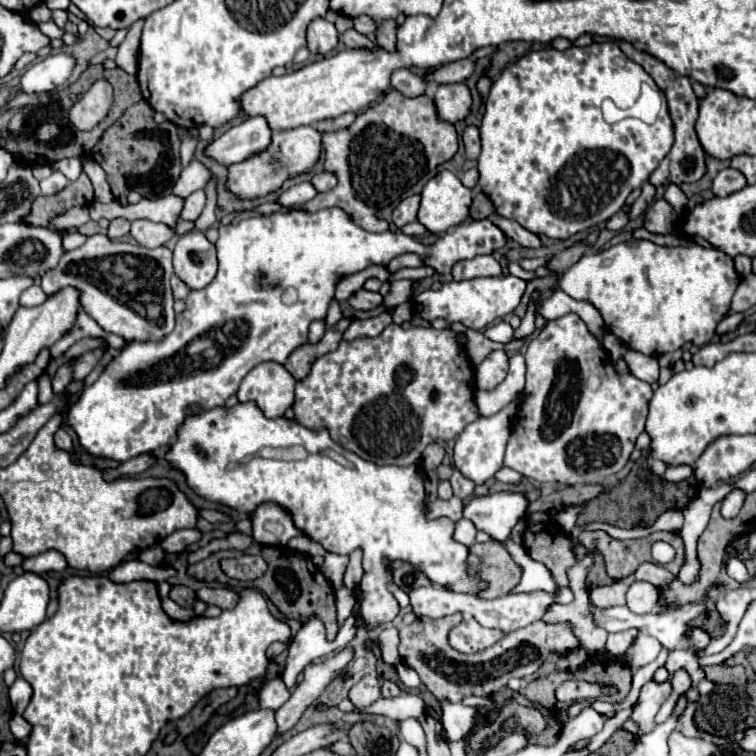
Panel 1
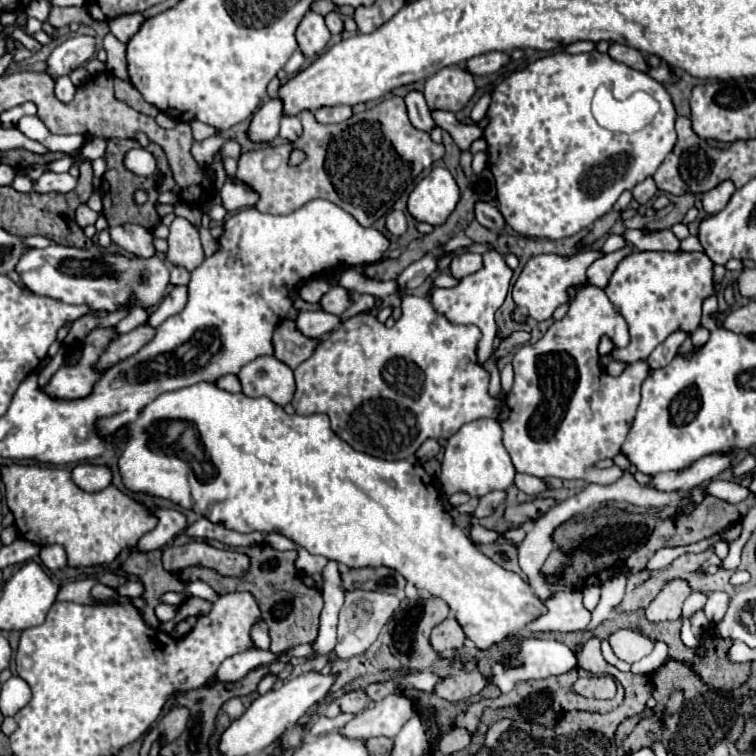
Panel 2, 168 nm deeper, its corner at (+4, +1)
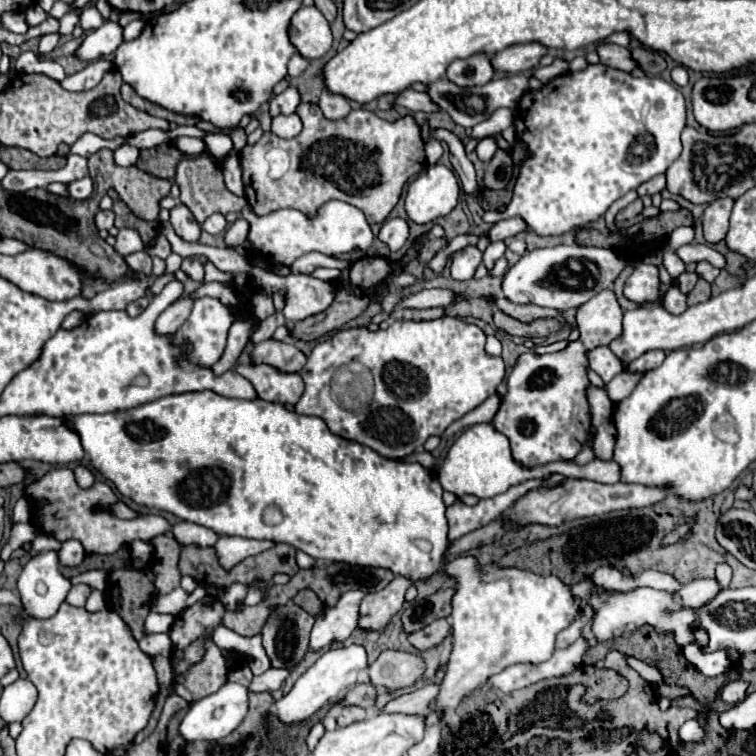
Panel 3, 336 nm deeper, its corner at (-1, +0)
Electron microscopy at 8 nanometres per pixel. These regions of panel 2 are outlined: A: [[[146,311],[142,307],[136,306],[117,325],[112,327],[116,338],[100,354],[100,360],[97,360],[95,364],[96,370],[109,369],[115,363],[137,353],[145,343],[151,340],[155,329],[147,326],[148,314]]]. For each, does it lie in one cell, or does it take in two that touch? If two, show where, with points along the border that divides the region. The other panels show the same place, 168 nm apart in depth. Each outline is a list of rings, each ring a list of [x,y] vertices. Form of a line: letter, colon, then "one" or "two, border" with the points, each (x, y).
A: two, border (145, 324), (139, 324), (125, 334), (116, 336)

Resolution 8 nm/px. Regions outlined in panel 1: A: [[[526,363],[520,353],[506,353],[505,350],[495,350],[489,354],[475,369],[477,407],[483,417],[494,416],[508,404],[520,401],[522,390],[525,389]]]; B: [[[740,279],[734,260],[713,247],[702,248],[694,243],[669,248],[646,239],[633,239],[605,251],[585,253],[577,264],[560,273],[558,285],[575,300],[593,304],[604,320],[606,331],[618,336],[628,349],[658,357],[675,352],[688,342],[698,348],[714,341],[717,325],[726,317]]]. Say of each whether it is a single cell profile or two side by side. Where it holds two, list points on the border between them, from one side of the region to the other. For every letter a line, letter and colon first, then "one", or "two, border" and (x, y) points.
A: two, border (509, 354), (507, 357), (508, 370), (504, 378), (491, 389), (477, 389)
B: one

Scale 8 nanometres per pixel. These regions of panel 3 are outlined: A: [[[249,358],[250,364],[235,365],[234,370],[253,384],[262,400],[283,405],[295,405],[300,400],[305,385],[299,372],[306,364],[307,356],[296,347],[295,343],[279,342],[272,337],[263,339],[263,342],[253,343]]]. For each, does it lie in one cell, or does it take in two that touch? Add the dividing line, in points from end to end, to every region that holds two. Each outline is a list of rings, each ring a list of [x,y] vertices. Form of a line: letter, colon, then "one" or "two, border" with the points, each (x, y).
A: two, border (250, 364), (266, 363), (279, 371), (298, 373)

